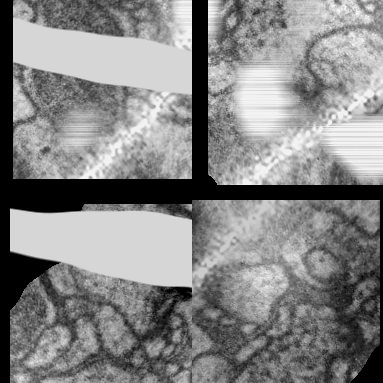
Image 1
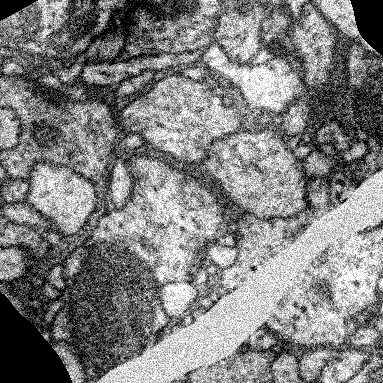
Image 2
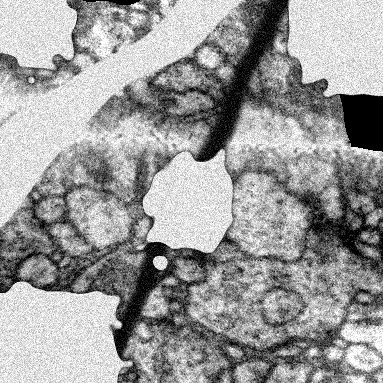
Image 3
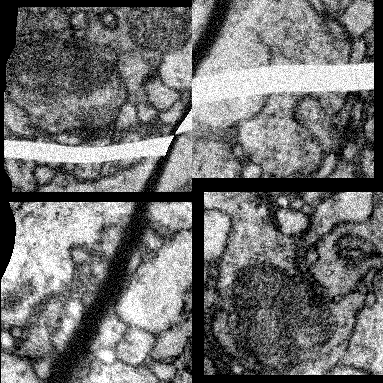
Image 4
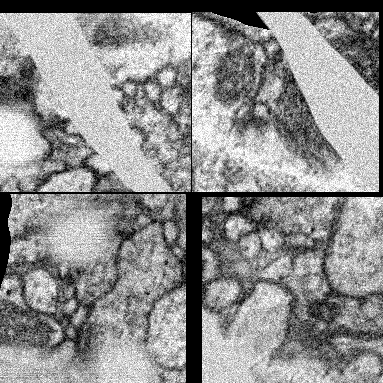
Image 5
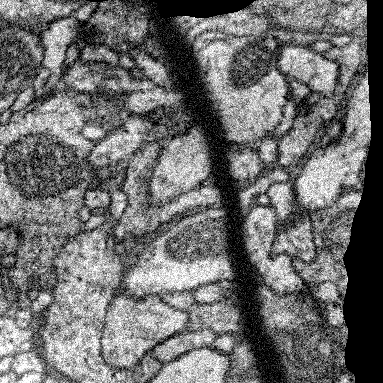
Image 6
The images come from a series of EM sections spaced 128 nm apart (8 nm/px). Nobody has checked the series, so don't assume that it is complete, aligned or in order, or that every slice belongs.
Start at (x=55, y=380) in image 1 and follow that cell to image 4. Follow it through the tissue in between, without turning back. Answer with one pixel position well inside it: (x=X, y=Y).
(x=302, y=41)

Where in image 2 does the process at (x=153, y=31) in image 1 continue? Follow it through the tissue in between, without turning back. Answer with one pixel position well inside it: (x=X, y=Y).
(x=52, y=307)

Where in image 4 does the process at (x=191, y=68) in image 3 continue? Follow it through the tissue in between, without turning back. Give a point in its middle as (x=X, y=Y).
(x=88, y=168)

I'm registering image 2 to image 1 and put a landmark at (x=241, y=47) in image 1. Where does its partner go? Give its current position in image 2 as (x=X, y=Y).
(x=375, y=246)

